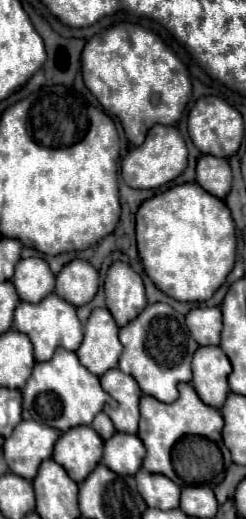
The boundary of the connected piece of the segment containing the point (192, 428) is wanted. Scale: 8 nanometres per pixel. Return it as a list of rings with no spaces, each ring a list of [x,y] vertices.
[[[179,383],[179,399],[173,403],[161,403],[155,397],[143,395],[141,397],[141,421],[139,421],[139,439],[147,447],[147,455],[143,459],[143,469],[149,473],[163,473],[165,477],[171,477],[175,483],[183,485],[183,481],[175,475],[171,465],[171,447],[173,443],[183,435],[201,435],[211,441],[221,441],[221,429],[223,429],[223,417],[219,409],[213,409],[199,401],[195,389],[189,383]]]

